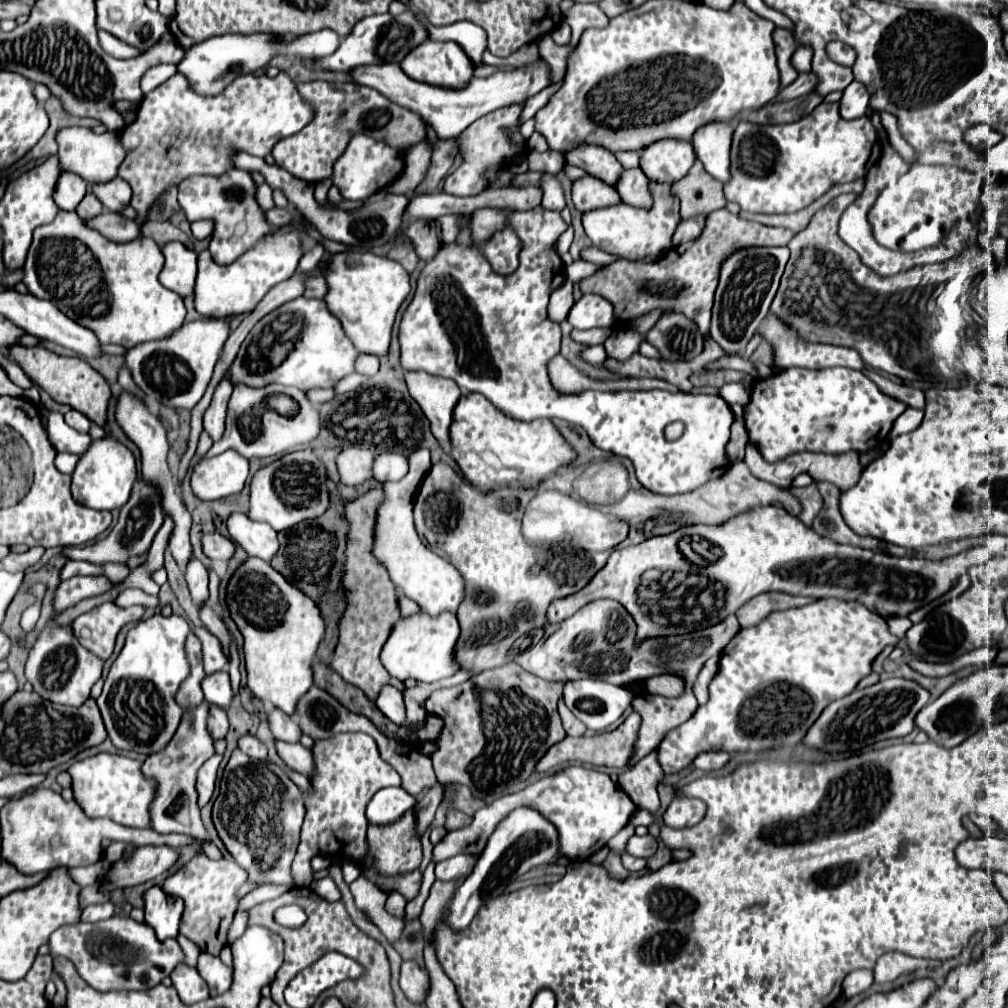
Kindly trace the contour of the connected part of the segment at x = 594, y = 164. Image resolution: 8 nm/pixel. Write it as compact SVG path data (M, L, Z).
M576 147L574 153L566 155L566 159L568 165L576 165L612 187L620 181L620 175L624 173L624 167L614 157L614 153L602 147Z

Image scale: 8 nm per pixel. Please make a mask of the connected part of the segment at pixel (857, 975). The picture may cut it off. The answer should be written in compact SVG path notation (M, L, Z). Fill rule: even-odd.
M858 969L853 971L844 979L842 983L842 994L851 998L851 995L856 995L856 990L863 993L863 990L868 989L874 982L873 970Z

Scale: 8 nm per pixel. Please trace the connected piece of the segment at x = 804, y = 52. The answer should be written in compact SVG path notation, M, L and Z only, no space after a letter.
M800 47L800 49L792 55L792 67L794 67L798 73L810 71L810 61L812 61L812 51L810 51L810 47Z

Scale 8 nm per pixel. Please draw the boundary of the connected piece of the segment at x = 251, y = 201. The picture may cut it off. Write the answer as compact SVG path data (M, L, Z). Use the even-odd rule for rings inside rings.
M232 167L230 171L214 177L214 175L190 175L178 185L178 203L186 215L186 219L200 221L200 219L210 219L214 221L214 231L212 231L212 243L210 243L210 253L216 263L220 265L230 265L234 263L240 255L250 251L262 237L270 235L276 231L274 225L266 221L266 213L260 209L256 201L256 183L252 179L252 173L244 169ZM240 209L240 215L246 221L246 233L238 239L232 241L228 237L234 237L234 225L228 227L228 215L230 211Z

